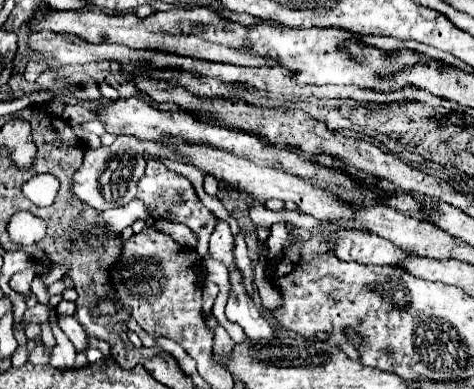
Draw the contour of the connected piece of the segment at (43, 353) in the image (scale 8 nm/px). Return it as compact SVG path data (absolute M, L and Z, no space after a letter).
M39 344L31 354L29 354L29 362L31 364L35 364L35 366L45 366L45 364L49 364L49 350L45 350L45 346L43 344Z

